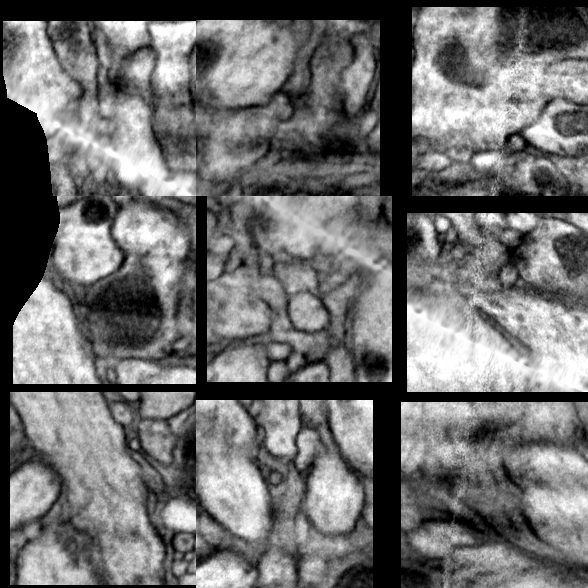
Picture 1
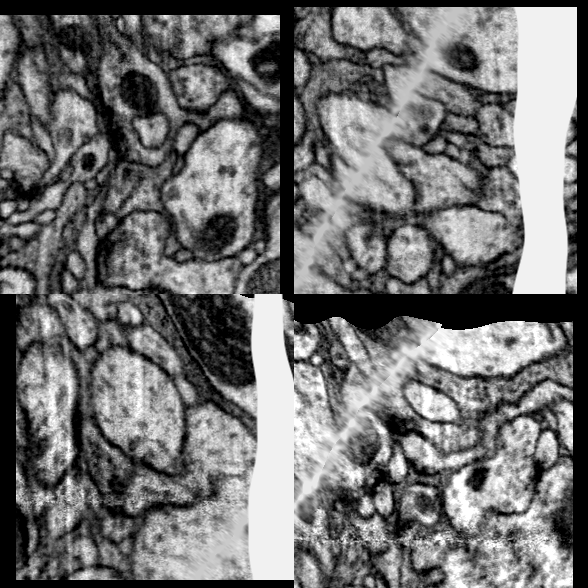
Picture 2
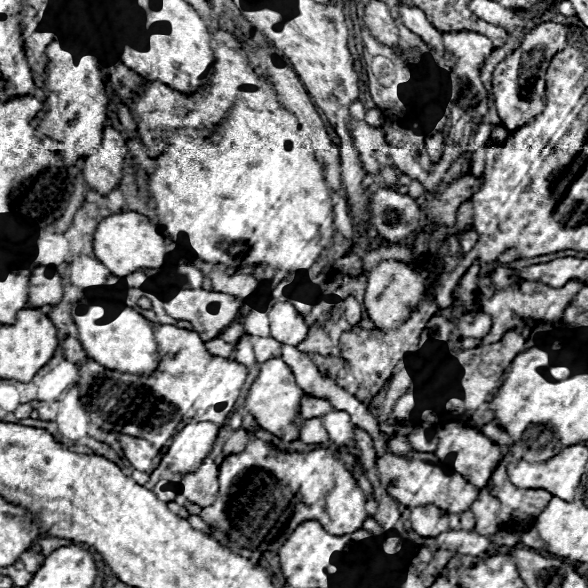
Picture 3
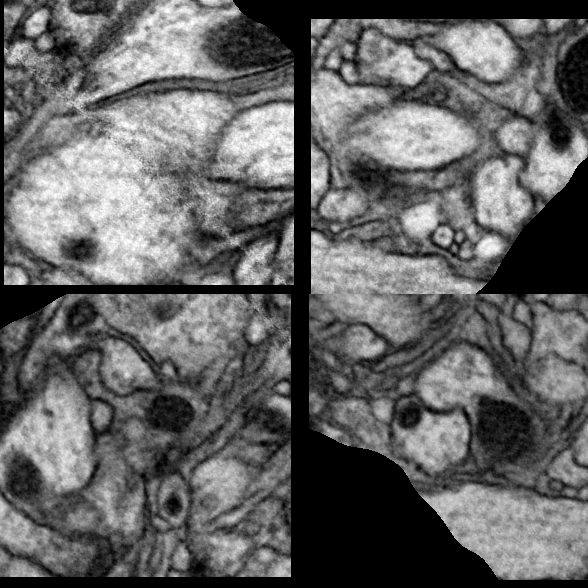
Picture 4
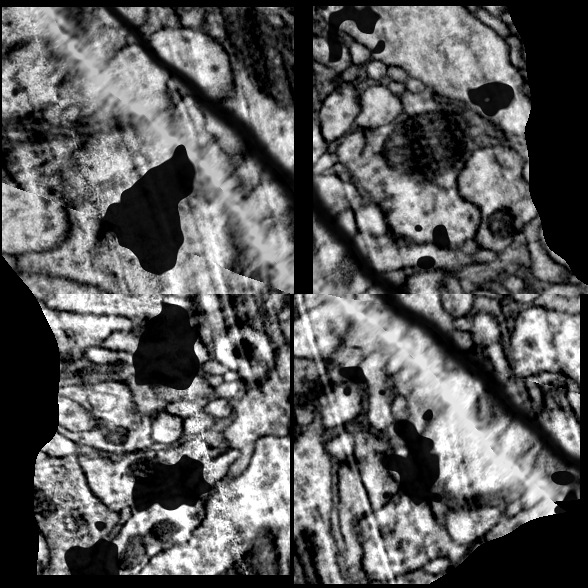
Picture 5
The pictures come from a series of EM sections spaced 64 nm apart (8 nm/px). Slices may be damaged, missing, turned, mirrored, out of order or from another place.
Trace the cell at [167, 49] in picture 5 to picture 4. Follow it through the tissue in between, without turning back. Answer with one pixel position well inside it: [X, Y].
[411, 135]

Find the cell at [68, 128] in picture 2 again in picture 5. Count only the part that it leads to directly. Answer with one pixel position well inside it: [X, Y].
[318, 332]

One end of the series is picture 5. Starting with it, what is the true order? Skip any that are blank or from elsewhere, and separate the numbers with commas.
5, 3, 1, 4, 2

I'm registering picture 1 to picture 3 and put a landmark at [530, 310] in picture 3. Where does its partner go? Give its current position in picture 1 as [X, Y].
[316, 96]

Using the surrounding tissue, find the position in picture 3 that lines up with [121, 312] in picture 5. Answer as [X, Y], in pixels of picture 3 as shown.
[308, 110]

